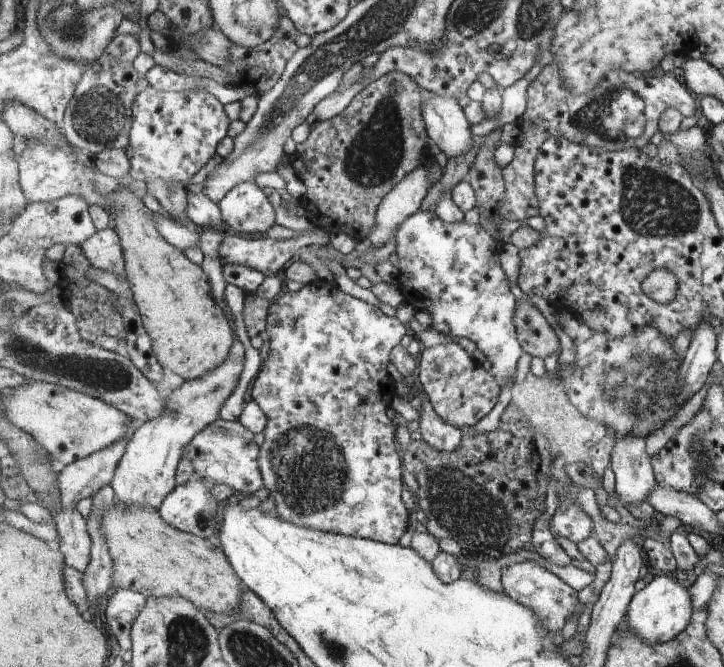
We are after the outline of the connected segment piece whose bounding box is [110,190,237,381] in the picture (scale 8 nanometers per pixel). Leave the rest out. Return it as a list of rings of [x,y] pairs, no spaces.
[[[129,190],[111,196],[115,200],[111,224],[123,240],[127,280],[159,362],[185,381],[205,376],[231,354],[237,340],[232,321],[215,302],[205,270],[163,238],[143,200]]]

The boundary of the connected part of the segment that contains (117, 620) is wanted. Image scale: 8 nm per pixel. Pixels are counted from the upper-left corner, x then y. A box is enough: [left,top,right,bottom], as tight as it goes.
[107,589,147,650]

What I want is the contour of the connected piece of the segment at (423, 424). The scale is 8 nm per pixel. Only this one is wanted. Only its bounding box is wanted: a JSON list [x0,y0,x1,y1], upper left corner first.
[420,395,463,452]

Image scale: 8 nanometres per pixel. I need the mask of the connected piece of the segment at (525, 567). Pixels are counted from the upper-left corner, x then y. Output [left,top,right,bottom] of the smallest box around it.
[501,561,583,635]

